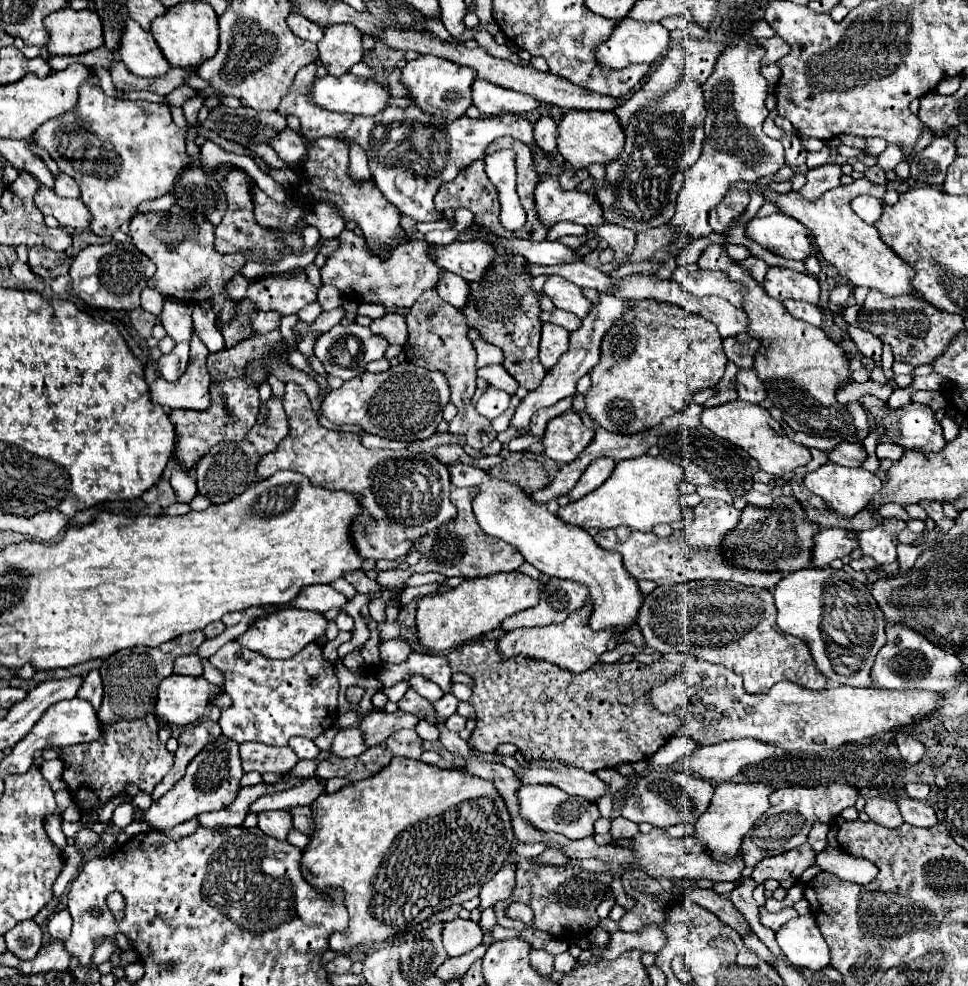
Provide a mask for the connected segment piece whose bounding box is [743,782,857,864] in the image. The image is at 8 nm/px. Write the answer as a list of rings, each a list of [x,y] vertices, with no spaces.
[[[819,784],[819,786],[785,786],[771,794],[771,808],[755,822],[743,838],[743,858],[747,864],[757,864],[763,856],[773,856],[797,848],[807,842],[813,822],[831,824],[847,806],[855,806],[857,790],[849,784]]]

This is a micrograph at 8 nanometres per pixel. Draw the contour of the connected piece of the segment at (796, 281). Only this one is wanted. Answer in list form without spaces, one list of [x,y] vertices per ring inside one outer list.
[[[771,266],[763,284],[767,296],[775,300],[805,300],[811,304],[819,302],[819,282],[803,272],[795,272],[781,266]]]

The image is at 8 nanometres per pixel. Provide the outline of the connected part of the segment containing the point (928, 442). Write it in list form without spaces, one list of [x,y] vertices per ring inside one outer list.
[[[865,394],[859,398],[859,404],[867,410],[869,416],[875,418],[877,424],[881,424],[887,432],[887,438],[891,438],[895,444],[907,448],[907,450],[919,450],[919,452],[937,452],[945,446],[945,438],[943,438],[943,430],[941,424],[935,420],[935,414],[929,406],[925,404],[909,404],[903,406],[899,410],[889,410],[887,402],[879,400],[877,396]]]

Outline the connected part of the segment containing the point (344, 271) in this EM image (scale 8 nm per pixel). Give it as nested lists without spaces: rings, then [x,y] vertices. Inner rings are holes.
[[[343,230],[339,234],[339,248],[321,268],[321,282],[339,288],[347,300],[357,304],[367,302],[383,304],[385,308],[411,308],[413,302],[417,302],[425,290],[433,288],[443,274],[443,270],[425,254],[427,246],[429,242],[425,240],[407,240],[405,244],[397,246],[389,260],[379,260],[367,252],[363,238]]]

